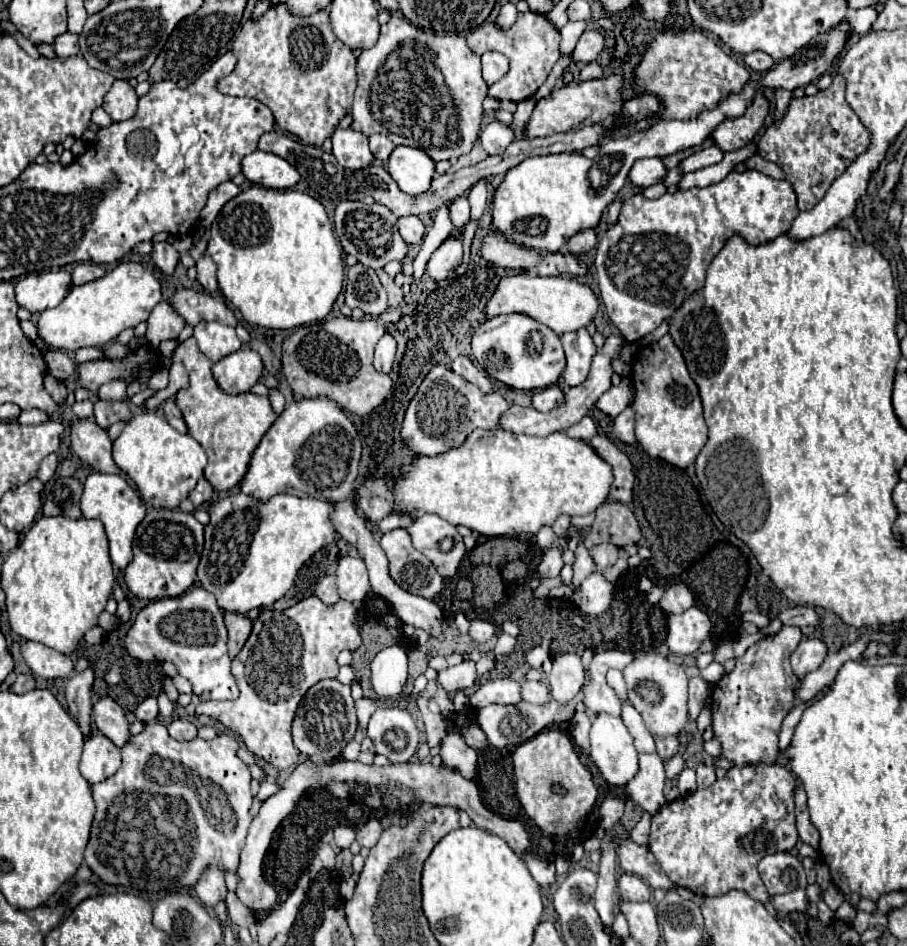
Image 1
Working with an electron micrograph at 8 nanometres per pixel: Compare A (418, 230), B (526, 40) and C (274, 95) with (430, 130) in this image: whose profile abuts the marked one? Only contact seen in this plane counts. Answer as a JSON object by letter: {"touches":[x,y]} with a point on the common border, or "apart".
{"A":"apart","B":{"touches":[469,46]},"C":{"touches":[355,86]}}

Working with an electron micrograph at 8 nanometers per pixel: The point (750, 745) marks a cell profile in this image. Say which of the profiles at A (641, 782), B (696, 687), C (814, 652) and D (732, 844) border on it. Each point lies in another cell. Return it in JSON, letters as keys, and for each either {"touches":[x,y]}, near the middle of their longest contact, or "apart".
{"A":"apart","B":{"touches":[709,695]},"C":{"touches":[790,661]},"D":{"touches":[754,765]}}

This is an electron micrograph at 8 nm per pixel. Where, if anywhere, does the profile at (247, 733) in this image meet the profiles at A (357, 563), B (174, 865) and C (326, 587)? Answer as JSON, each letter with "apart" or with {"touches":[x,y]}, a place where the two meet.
{"A":{"touches":[349,601]},"B":{"touches":[234,735]},"C":{"touches":[322,600]}}

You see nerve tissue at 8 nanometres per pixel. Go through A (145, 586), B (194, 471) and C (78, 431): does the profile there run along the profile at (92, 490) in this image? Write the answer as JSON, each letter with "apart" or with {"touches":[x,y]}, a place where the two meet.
{"A":{"touches":[132,540]},"B":{"touches":[141,498]},"C":{"touches":[105,471]}}

